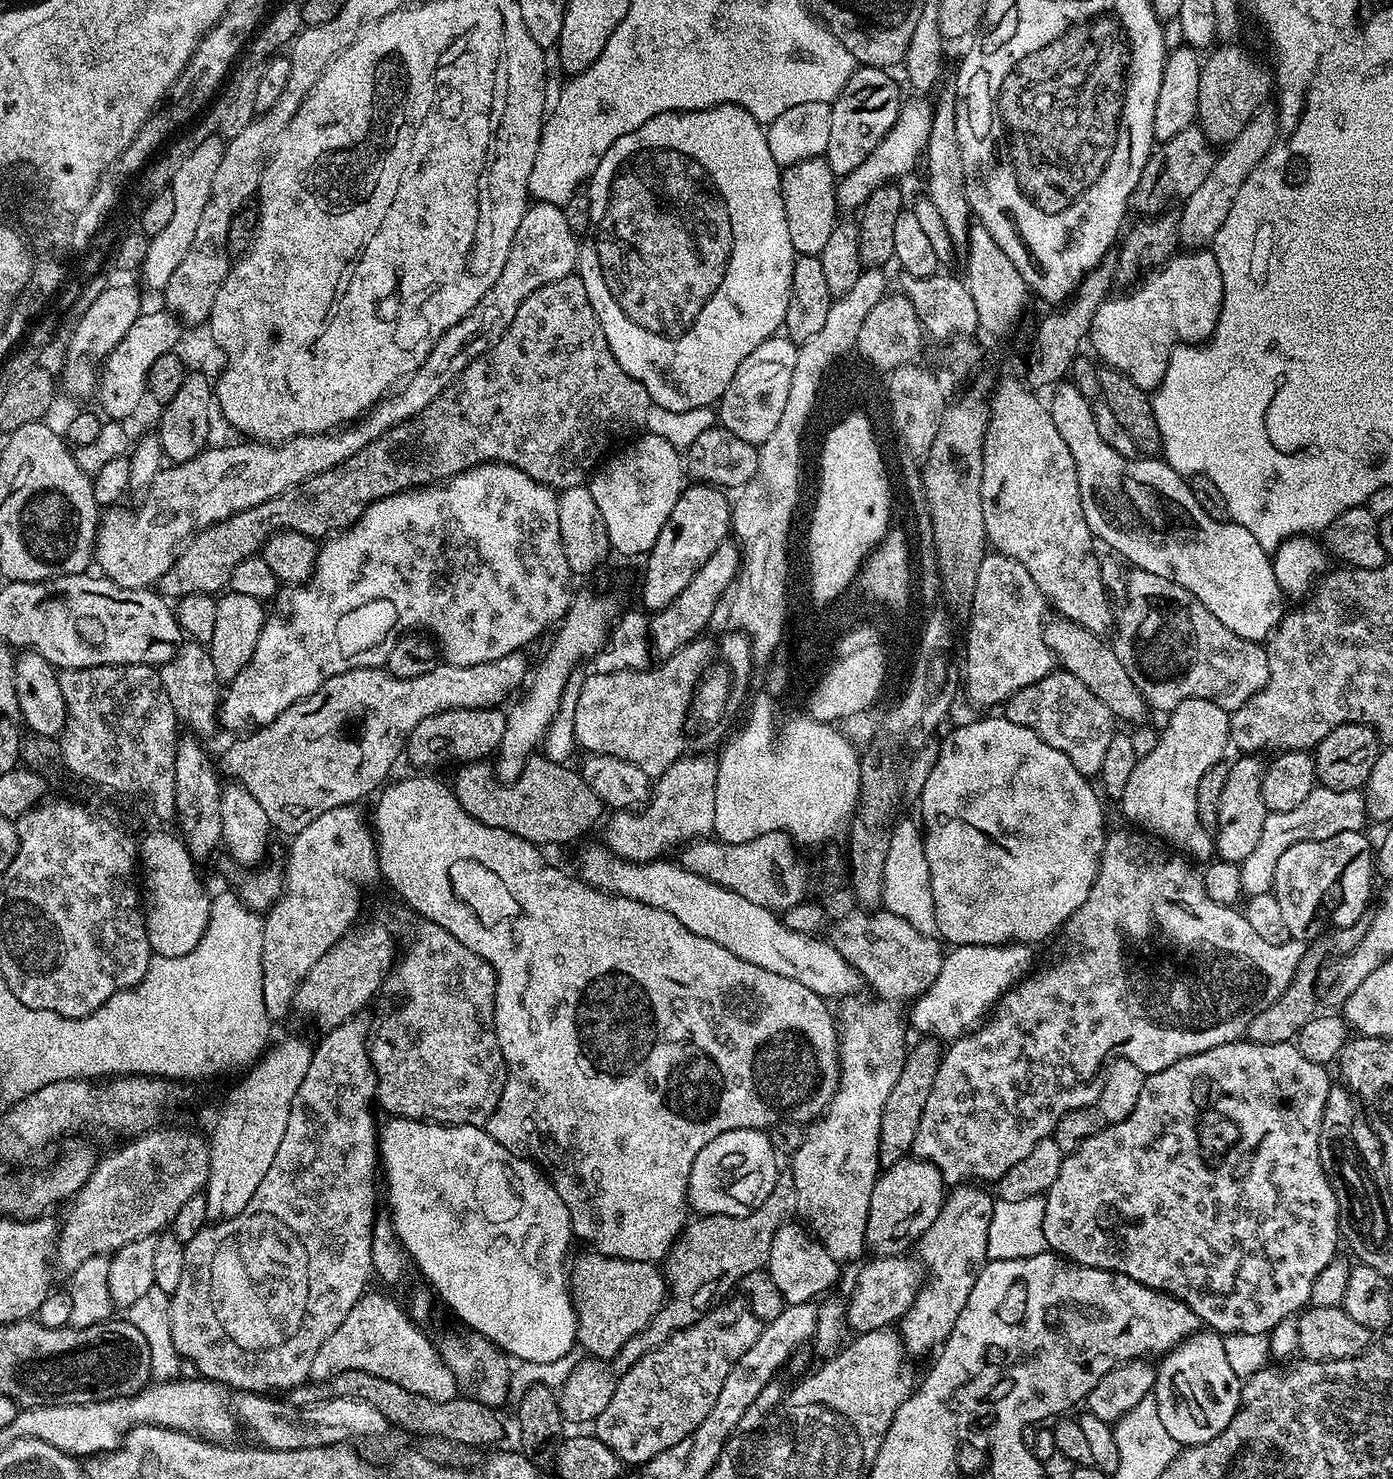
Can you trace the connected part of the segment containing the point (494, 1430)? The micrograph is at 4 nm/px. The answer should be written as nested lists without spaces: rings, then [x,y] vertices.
[[[346,1370],[342,1374],[334,1374],[334,1378],[329,1380],[305,1382],[297,1388],[289,1388],[286,1393],[288,1403],[299,1408],[309,1408],[343,1396],[370,1402],[370,1406],[386,1417],[393,1429],[401,1428],[416,1436],[437,1436],[452,1444],[496,1444],[504,1436],[504,1424],[499,1416],[501,1413],[495,1408],[471,1398],[434,1402],[431,1398],[422,1398],[422,1394],[406,1390],[406,1386],[398,1386],[398,1382],[386,1382],[386,1378],[378,1378],[362,1370]]]

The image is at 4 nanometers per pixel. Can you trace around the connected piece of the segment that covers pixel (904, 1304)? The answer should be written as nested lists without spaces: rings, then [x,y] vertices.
[[[907,1255],[877,1256],[856,1276],[852,1297],[846,1300],[846,1321],[853,1333],[873,1332],[895,1325],[908,1313],[914,1298],[920,1293],[922,1268]]]

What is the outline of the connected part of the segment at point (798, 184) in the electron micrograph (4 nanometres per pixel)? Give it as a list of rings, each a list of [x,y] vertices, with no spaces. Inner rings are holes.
[[[824,158],[789,164],[780,173],[782,206],[786,210],[786,227],[790,230],[790,242],[802,256],[819,256],[826,241],[838,223],[836,186],[838,177]]]

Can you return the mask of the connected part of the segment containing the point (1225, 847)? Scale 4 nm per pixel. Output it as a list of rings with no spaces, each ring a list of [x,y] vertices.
[[[1240,754],[1229,763],[1229,773],[1226,784],[1222,789],[1218,801],[1217,828],[1214,833],[1215,855],[1221,860],[1229,860],[1232,864],[1239,864],[1241,860],[1258,846],[1258,838],[1262,834],[1262,826],[1268,817],[1268,808],[1262,798],[1262,782],[1266,764],[1259,755]]]

